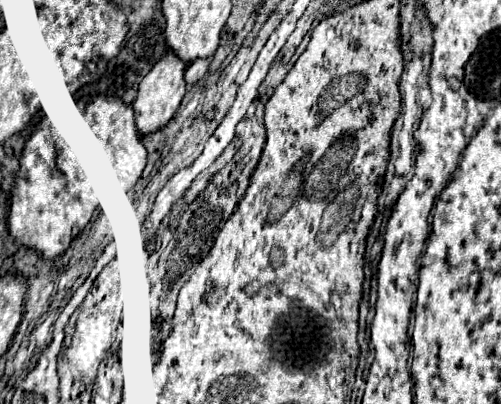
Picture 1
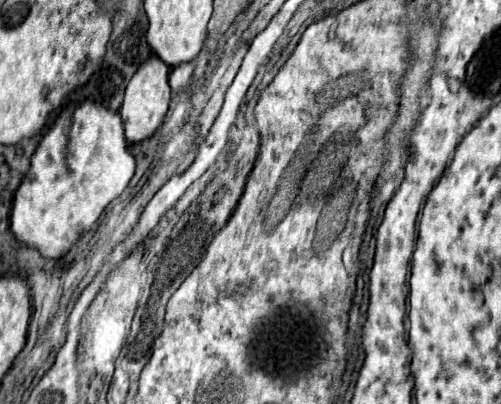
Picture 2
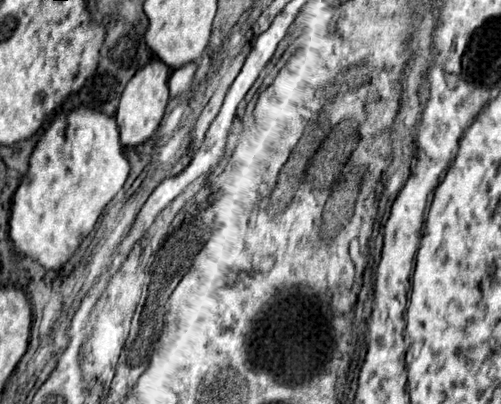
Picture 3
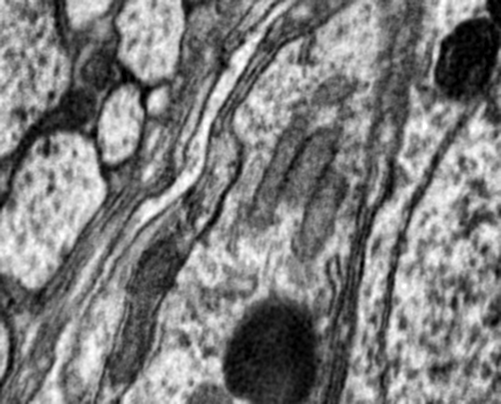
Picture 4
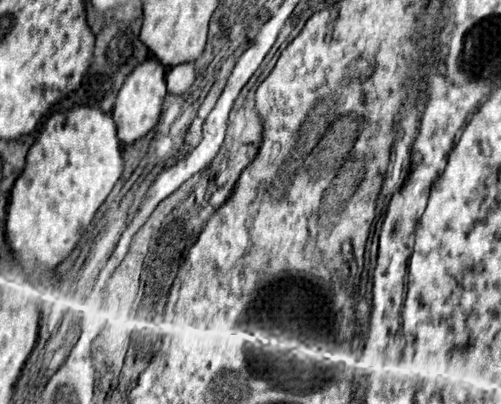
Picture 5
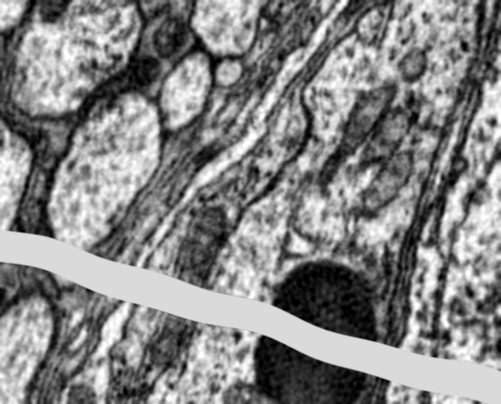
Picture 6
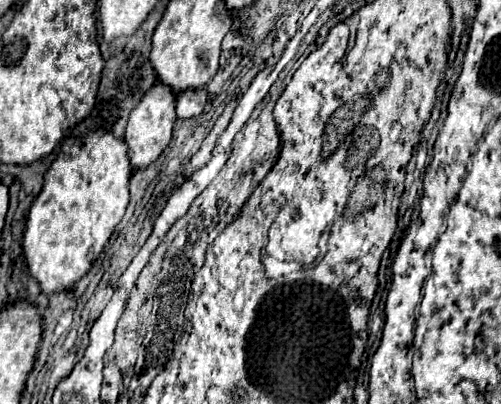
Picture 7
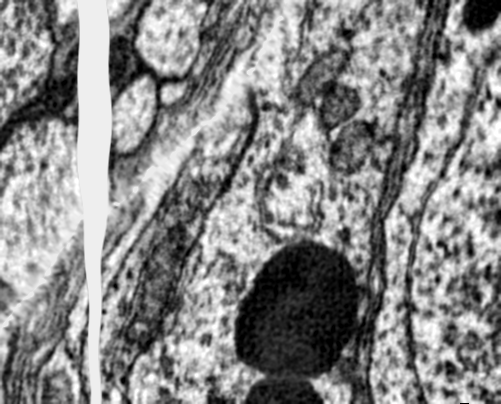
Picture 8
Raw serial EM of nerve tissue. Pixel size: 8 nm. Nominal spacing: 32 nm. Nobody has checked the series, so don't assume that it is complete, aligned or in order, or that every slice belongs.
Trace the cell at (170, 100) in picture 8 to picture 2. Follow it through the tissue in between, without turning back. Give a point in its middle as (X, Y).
(179, 79)

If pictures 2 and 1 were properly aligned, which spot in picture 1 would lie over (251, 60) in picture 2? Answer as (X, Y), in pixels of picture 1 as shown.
(267, 54)

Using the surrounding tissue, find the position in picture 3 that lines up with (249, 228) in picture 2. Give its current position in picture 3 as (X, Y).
(250, 217)

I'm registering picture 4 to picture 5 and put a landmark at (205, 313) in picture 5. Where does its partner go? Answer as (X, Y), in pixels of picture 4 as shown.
(194, 331)

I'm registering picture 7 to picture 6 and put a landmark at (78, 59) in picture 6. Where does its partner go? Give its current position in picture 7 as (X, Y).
(43, 104)

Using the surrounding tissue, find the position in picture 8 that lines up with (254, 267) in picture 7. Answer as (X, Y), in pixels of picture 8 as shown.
(255, 236)

